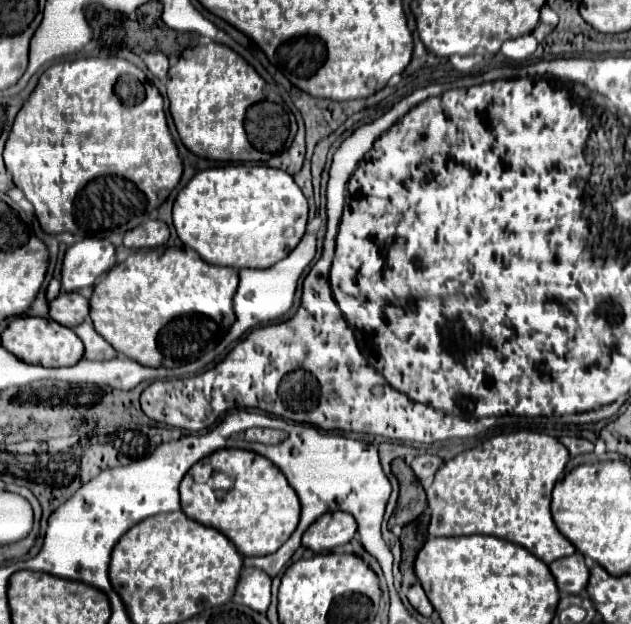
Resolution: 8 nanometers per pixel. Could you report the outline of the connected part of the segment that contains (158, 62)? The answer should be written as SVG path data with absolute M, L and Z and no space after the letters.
M162 52L148 54L148 56L146 56L146 66L148 66L148 70L150 70L154 76L158 76L160 80L164 80L166 74L168 74L168 58L166 58L166 54L162 54Z

